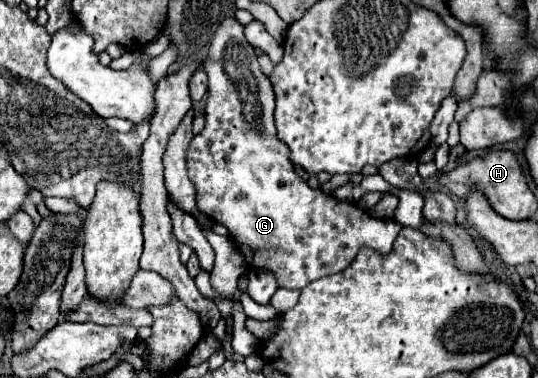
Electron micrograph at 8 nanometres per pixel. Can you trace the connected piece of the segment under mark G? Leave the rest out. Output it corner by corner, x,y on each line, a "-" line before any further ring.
222,17
202,69
208,75
208,99
204,111
206,127
186,149
188,177
196,189
198,209
230,231
230,239
250,269
266,269
274,273
278,277
278,287
302,289
310,281
346,269
364,247
374,249
380,255
390,253
402,225
394,219
374,217
352,201
342,203
336,197
326,195
322,189
312,189
296,173
290,161
290,151
276,135
274,89
270,79
260,71
254,47
244,37
244,25
234,17

